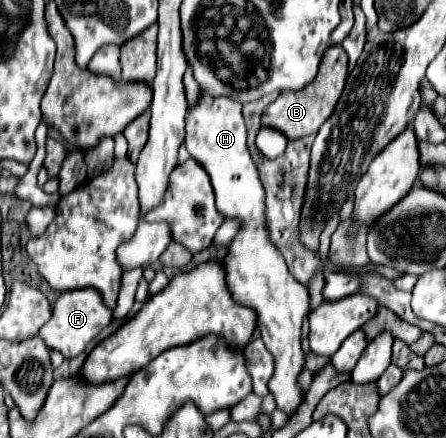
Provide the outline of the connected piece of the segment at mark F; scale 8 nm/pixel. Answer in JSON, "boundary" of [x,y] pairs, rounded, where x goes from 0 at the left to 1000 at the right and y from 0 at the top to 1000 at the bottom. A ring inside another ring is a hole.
{"boundary":[[[170,660],[170,664],[143,664],[126,692],[117,696],[117,728],[90,751],[90,769],[112,797],[130,797],[143,815],[166,815],[179,801],[193,797],[197,783],[215,774],[215,765],[242,747],[256,728],[256,705],[247,705],[220,660]]]}

